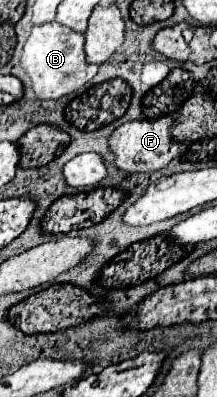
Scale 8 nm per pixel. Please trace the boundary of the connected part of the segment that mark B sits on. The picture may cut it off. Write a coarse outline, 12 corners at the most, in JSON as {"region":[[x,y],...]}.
{"region":[[33,27],[21,65],[39,99],[61,99],[97,75],[83,33]]}

